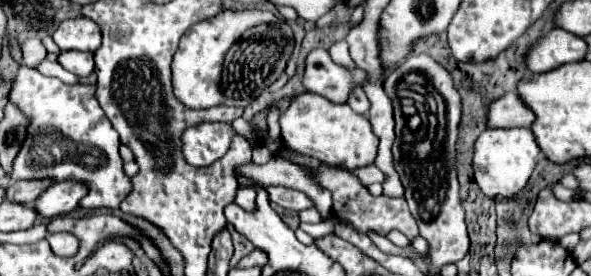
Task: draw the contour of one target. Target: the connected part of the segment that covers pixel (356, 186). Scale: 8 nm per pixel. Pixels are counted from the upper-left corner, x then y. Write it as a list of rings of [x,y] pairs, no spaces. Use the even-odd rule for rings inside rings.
[[[253,118],[249,120],[249,124],[253,126],[253,130],[255,130],[255,134],[257,134],[257,144],[267,146],[273,156],[281,156],[281,158],[287,158],[287,160],[291,160],[291,162],[295,162],[295,164],[299,164],[299,166],[305,166],[305,168],[313,174],[315,182],[317,182],[321,188],[327,188],[327,190],[333,194],[333,210],[331,210],[331,214],[333,214],[339,222],[351,226],[351,228],[357,230],[359,234],[375,232],[375,234],[387,236],[391,230],[399,230],[401,234],[405,234],[405,236],[409,238],[409,242],[419,236],[417,222],[415,222],[415,218],[411,216],[405,198],[389,198],[389,196],[385,196],[385,194],[373,196],[373,194],[359,182],[359,178],[355,178],[351,172],[341,170],[341,168],[331,168],[331,166],[323,164],[323,162],[317,160],[317,158],[303,156],[303,154],[299,154],[299,152],[287,148],[281,140],[271,140],[271,138],[267,136],[267,132],[261,132],[261,128],[255,126]]]

